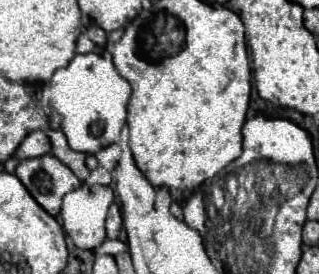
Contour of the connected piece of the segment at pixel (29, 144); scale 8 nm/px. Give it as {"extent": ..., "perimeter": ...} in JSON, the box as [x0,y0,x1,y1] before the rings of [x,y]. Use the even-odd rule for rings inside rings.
{"extent":[16,130,52,158],"perimeter":[[[36,130],[36,132],[30,132],[30,134],[22,140],[22,144],[20,144],[18,150],[16,150],[16,156],[18,156],[18,158],[36,158],[36,156],[44,156],[44,154],[48,154],[48,152],[52,152],[50,138],[48,138],[44,132]]]}

